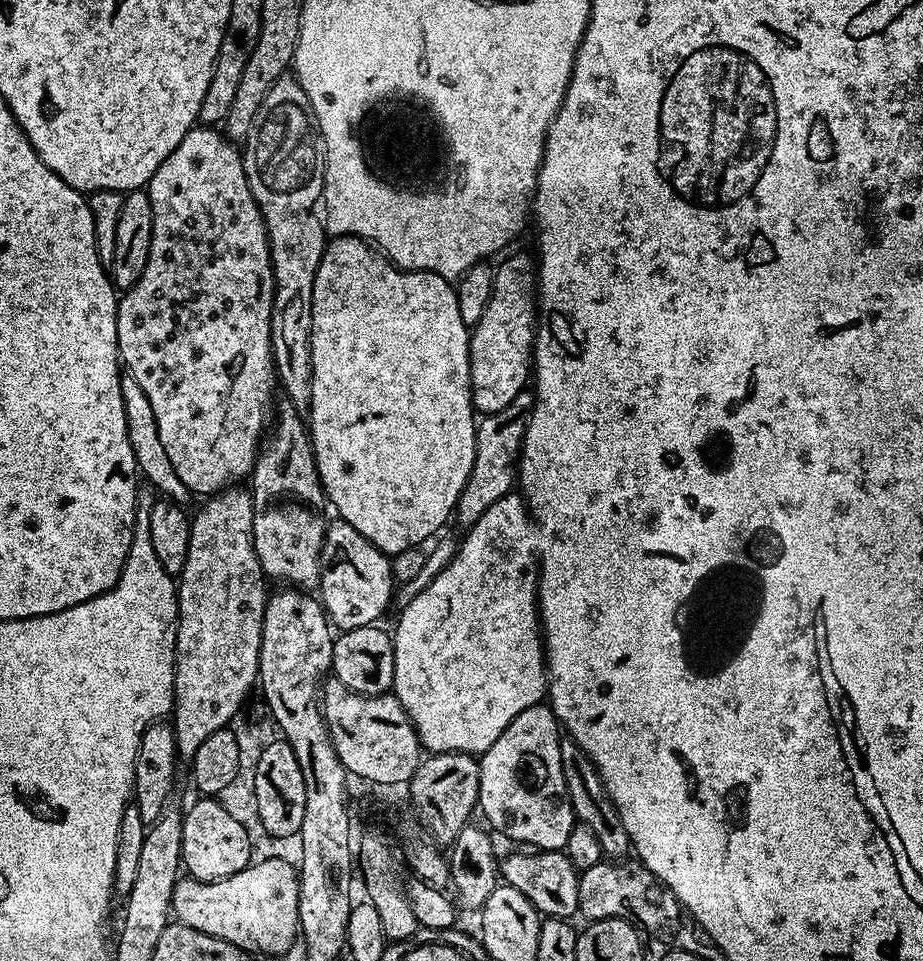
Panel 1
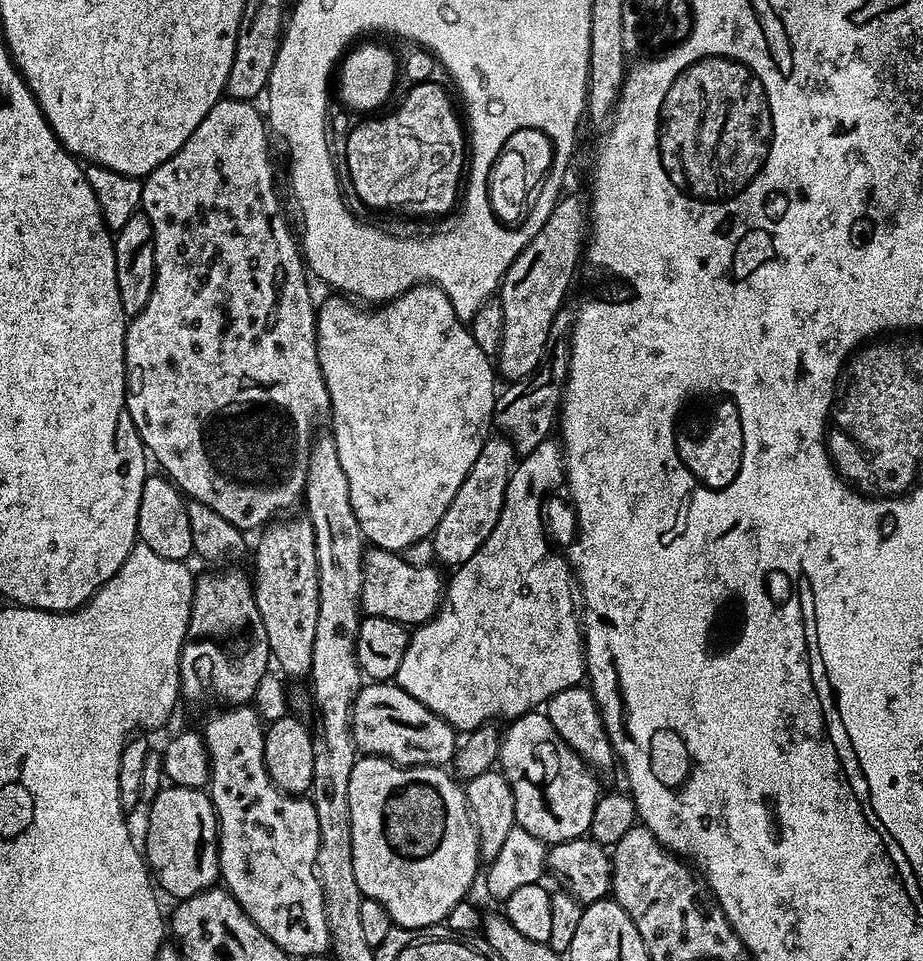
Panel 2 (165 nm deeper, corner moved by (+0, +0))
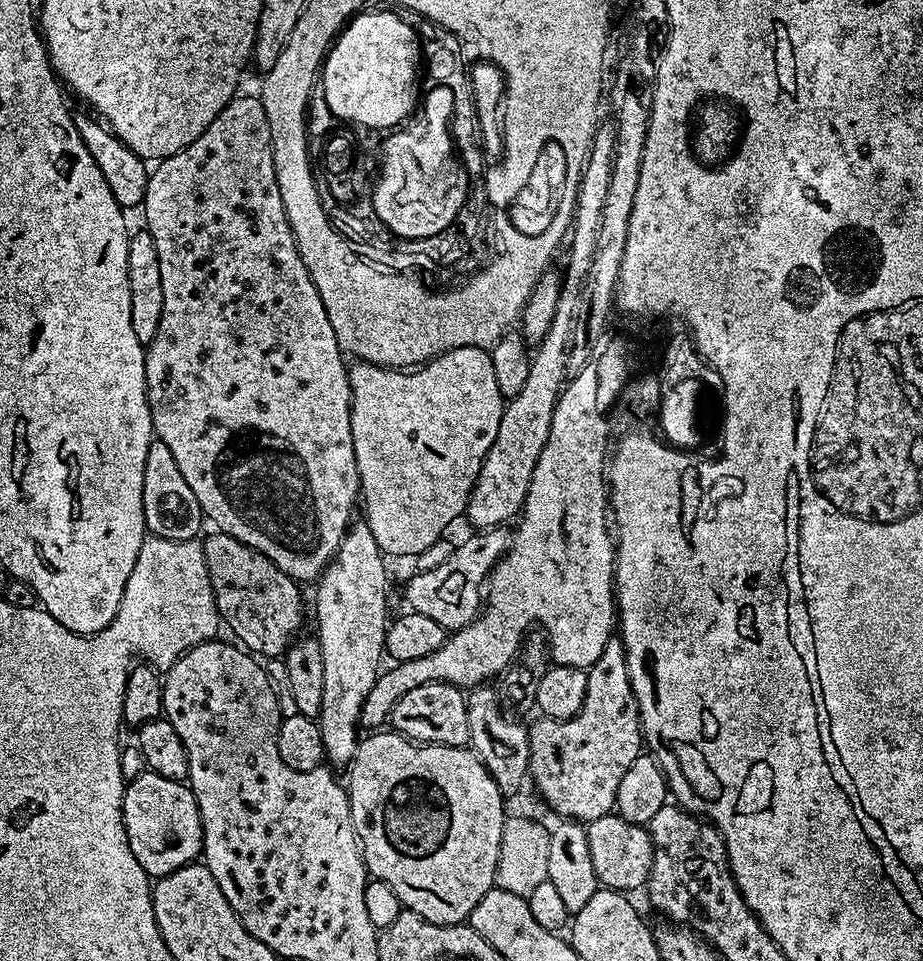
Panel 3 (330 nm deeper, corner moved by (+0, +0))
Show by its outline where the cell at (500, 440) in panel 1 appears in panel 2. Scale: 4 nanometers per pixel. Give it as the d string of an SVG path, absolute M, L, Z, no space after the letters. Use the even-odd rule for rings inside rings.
M575 307L560 308L550 326L546 350L538 366L534 366L534 370L530 370L526 378L511 381L507 385L508 389L505 392L503 389L497 395L495 427L511 440L512 447L521 457L530 454L530 450L534 450L534 446L538 446L543 440L549 439L557 427L560 401L564 398L564 382L568 379L572 345L570 337L575 320Z

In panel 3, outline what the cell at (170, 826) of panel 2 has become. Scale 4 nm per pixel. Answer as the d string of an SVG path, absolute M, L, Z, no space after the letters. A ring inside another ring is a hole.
M144 770L133 784L131 781L124 789L124 825L130 850L134 850L134 858L138 858L142 870L146 870L152 878L169 876L179 868L187 867L201 855L204 846L204 827L191 787L179 780L162 778L151 770Z

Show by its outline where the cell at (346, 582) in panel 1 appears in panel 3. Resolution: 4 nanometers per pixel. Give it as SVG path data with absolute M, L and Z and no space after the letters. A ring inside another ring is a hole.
M497 526L472 534L465 544L457 543L452 549L450 558L432 570L416 572L408 580L404 588L404 596L408 599L407 607L418 614L426 614L426 618L434 618L446 630L455 630L469 624L477 615L477 605L482 600L482 585L493 564L500 559L510 543L509 533Z

